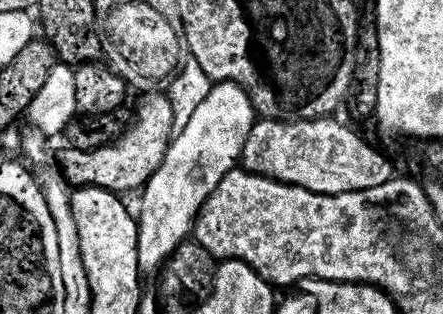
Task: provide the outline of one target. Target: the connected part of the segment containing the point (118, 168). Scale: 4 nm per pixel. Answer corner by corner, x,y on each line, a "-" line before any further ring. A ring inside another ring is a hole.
151,94
142,106
135,126
131,125
124,135
115,143
93,152
63,149
59,156
61,173
69,186
82,188
85,186
101,187
111,193
126,194
133,190
140,191
146,187
149,179
164,162
167,150
173,140
173,108
168,95

